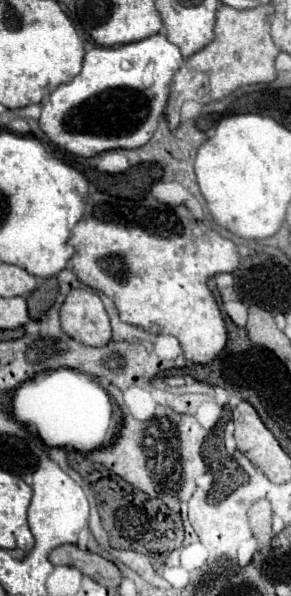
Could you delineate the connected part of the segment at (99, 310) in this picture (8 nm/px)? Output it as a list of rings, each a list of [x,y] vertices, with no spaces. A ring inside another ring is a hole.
[[[84,288],[72,290],[60,306],[62,330],[86,346],[108,344],[112,330],[102,300]]]

